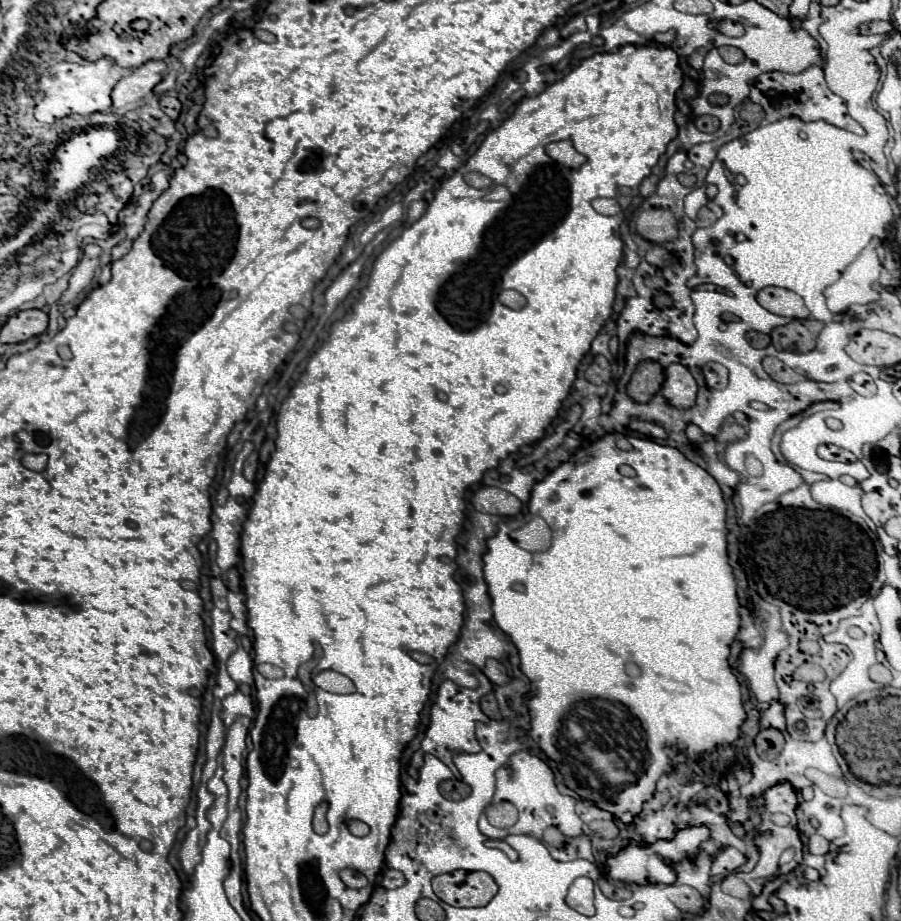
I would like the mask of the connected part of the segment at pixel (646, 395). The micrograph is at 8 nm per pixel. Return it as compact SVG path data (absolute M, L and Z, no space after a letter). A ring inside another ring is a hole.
M643 361L627 385L627 395L637 403L649 403L651 397L661 389L661 385L663 385L661 365L657 365L655 361Z

